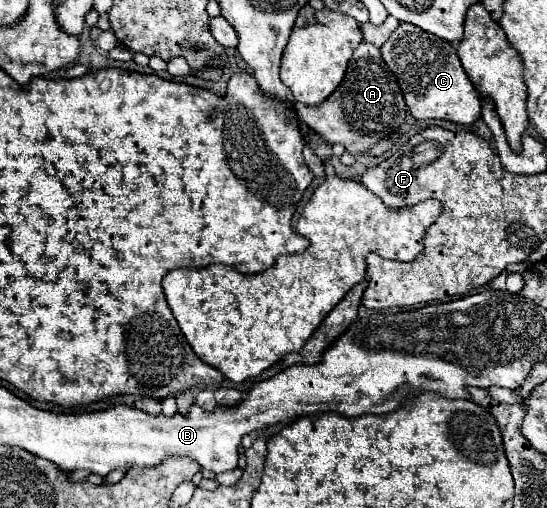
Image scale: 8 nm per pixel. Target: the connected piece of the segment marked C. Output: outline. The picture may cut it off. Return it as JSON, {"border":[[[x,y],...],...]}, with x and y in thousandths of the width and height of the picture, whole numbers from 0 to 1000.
{"border":[[[731,43],[731,51],[713,67],[713,75],[695,98],[702,122],[720,142],[739,185],[742,209],[757,232],[804,232],[837,244],[867,244],[878,232],[881,197],[874,181],[867,181],[823,83],[775,63],[757,47]]]}

